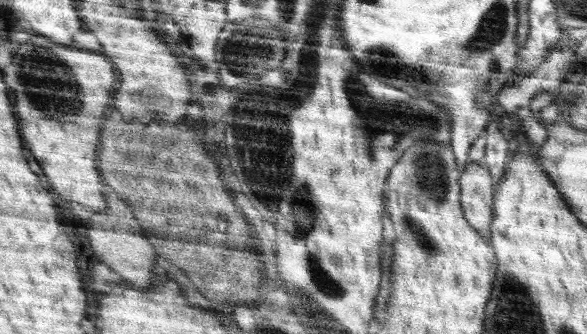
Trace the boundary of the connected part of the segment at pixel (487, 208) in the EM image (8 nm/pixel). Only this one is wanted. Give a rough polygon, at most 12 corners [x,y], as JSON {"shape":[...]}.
{"shape":[[482,162],[462,170],[462,209],[490,241],[494,182]]}

